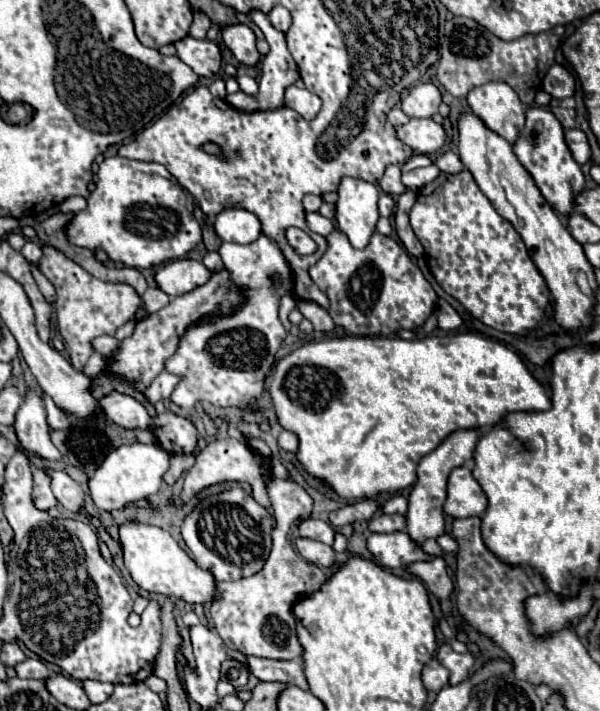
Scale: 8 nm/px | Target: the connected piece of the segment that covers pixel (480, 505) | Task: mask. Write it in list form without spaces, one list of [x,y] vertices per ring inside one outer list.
[[[457,467],[449,475],[447,501],[443,511],[455,519],[481,515],[487,507],[487,497],[479,491],[479,483],[473,479],[467,467]]]

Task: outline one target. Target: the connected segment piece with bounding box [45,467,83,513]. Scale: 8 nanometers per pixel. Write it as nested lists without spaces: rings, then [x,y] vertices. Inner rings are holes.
[[[47,467],[45,473],[49,473],[51,489],[53,489],[55,499],[65,509],[69,509],[73,513],[81,513],[81,507],[83,507],[83,491],[81,491],[79,483],[75,483],[67,473],[57,471],[57,469],[51,469],[51,467]]]

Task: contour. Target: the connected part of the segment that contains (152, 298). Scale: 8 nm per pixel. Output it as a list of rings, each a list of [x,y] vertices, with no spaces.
[[[147,289],[143,293],[143,303],[145,303],[145,311],[149,313],[157,313],[159,309],[163,309],[169,303],[169,295],[163,293],[161,289]]]

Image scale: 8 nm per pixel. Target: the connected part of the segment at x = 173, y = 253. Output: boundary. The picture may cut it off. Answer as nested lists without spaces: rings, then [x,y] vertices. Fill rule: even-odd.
[[[107,157],[99,165],[99,181],[87,207],[69,221],[69,241],[85,249],[103,249],[113,263],[149,269],[179,259],[201,241],[201,227],[193,215],[193,197],[159,163]]]

